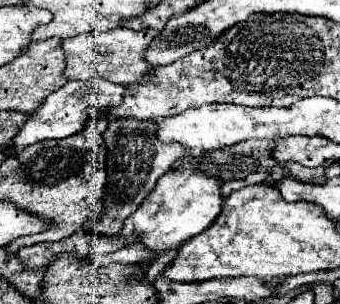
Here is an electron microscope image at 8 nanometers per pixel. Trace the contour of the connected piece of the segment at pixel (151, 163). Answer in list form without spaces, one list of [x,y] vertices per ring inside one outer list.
[[[124,119],[124,121],[112,121],[104,133],[108,157],[106,157],[106,193],[102,199],[102,209],[98,211],[98,219],[88,219],[84,223],[84,229],[90,229],[102,237],[114,237],[120,231],[120,225],[124,225],[124,219],[132,215],[144,197],[154,189],[158,177],[166,173],[180,157],[188,153],[182,145],[160,145],[156,141],[156,133],[152,133],[152,121],[140,121],[140,119]]]

